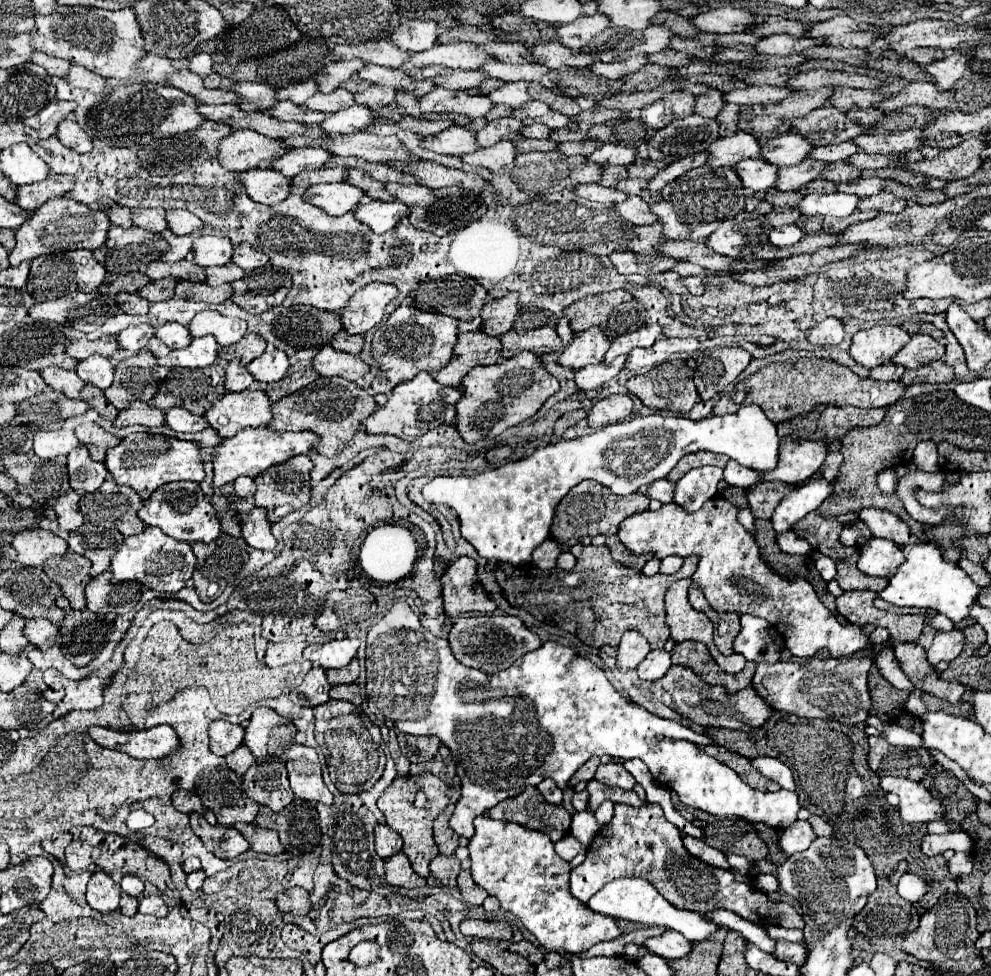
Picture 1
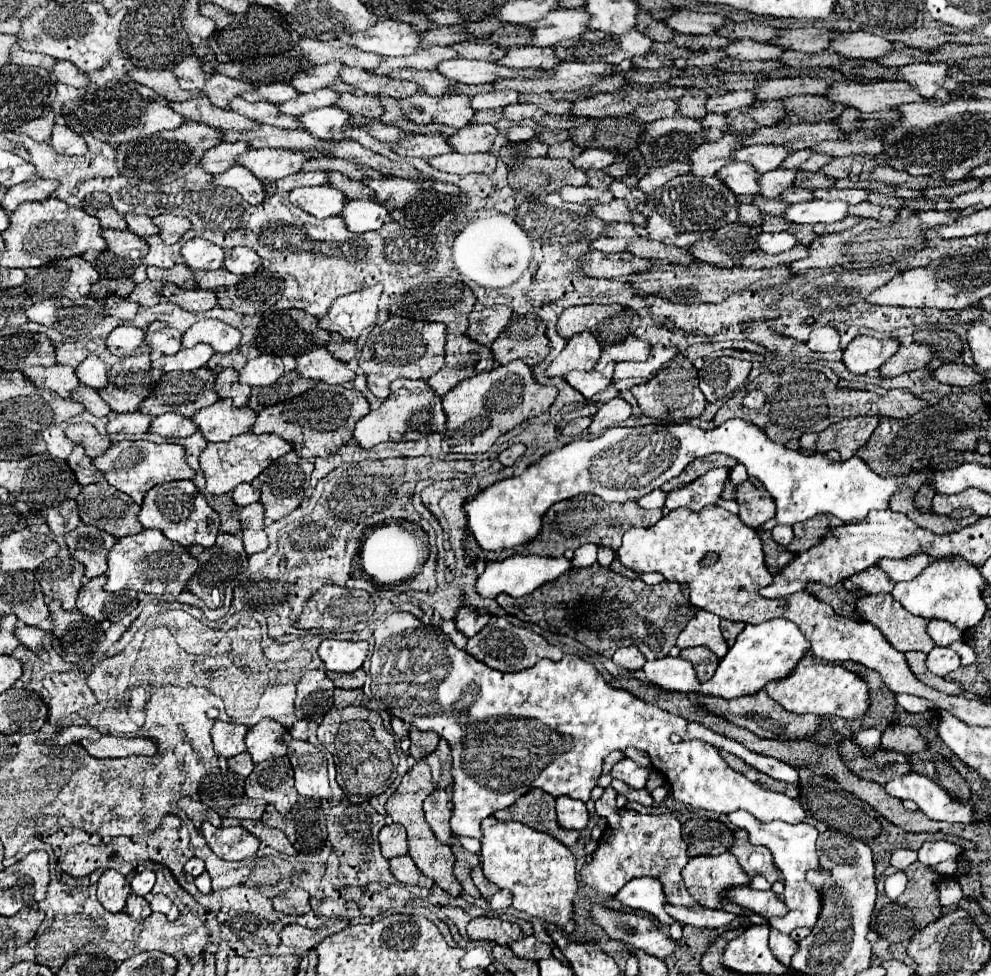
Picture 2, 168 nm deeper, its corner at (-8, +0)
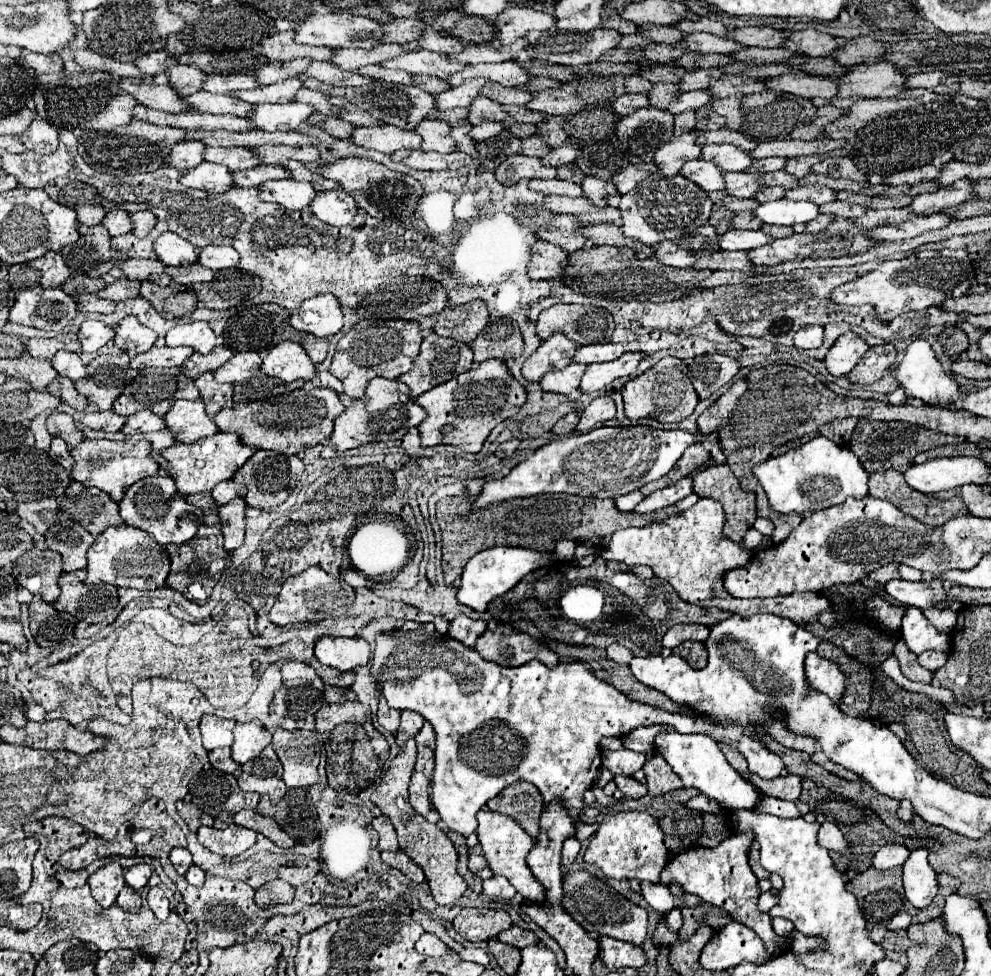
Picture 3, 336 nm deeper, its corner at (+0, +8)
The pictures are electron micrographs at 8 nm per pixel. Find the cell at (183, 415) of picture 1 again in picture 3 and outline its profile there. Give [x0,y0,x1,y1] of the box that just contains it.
[123,410,165,436]

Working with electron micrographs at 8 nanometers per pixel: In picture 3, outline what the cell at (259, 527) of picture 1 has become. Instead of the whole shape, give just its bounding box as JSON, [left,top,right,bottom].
[219,498,247,552]

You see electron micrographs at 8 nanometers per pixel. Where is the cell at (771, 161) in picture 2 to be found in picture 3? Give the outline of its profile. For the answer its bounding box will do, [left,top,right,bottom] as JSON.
[701,144,753,172]

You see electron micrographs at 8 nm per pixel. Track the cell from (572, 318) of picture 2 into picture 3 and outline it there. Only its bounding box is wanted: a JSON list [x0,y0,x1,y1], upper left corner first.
[537,304,615,344]

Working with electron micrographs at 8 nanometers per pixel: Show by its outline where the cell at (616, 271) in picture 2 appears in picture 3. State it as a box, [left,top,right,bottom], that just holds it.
[529,242,567,280]

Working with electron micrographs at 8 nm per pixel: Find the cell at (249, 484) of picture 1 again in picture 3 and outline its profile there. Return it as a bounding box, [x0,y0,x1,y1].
[211,480,247,504]

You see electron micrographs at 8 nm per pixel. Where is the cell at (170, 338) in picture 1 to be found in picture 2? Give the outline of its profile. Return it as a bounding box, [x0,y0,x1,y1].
[145,322,181,354]

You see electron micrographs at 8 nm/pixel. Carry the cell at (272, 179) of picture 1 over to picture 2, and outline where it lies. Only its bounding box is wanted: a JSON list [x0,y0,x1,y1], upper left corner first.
[213,164,267,204]

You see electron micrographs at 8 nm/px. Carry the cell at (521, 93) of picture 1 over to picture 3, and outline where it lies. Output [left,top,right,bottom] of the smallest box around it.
[437,80,481,110]

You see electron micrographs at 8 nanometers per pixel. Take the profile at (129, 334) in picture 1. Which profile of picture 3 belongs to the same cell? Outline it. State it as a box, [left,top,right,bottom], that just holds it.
[79,320,115,352]

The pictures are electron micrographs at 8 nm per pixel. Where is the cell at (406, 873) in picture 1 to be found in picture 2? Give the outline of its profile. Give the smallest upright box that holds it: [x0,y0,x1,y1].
[389,856,435,888]

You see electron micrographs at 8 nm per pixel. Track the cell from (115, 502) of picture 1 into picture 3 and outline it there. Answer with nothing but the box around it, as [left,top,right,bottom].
[57,482,123,534]

